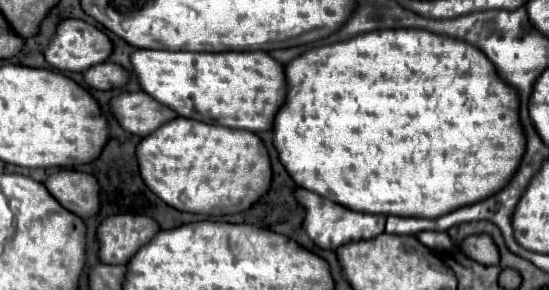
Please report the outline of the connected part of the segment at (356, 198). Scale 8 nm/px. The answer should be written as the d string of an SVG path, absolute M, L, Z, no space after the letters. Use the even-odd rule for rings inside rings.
M416 28L374 30L374 32L358 34L344 42L312 48L300 54L298 58L290 60L284 68L284 74L286 74L286 100L274 118L274 130L272 130L272 142L278 152L278 158L298 186L316 192L322 198L334 200L336 204L342 204L350 210L384 214L384 216L438 218L454 208L492 196L494 190L498 192L498 188L502 188L506 180L510 180L510 174L516 170L524 154L522 150L526 146L526 140L518 120L518 94L508 84L504 84L504 80L496 76L494 64L478 48L472 48L468 42L432 34L428 30L416 30Z

